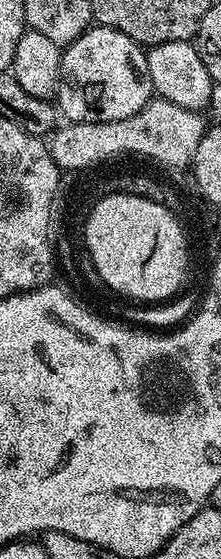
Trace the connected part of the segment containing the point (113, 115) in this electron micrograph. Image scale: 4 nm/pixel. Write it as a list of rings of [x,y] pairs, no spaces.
[[[91,26],[80,38],[76,38],[76,42],[65,45],[58,75],[56,108],[67,121],[95,124],[123,120],[136,115],[150,103],[153,92],[143,45],[128,38],[128,34]]]

